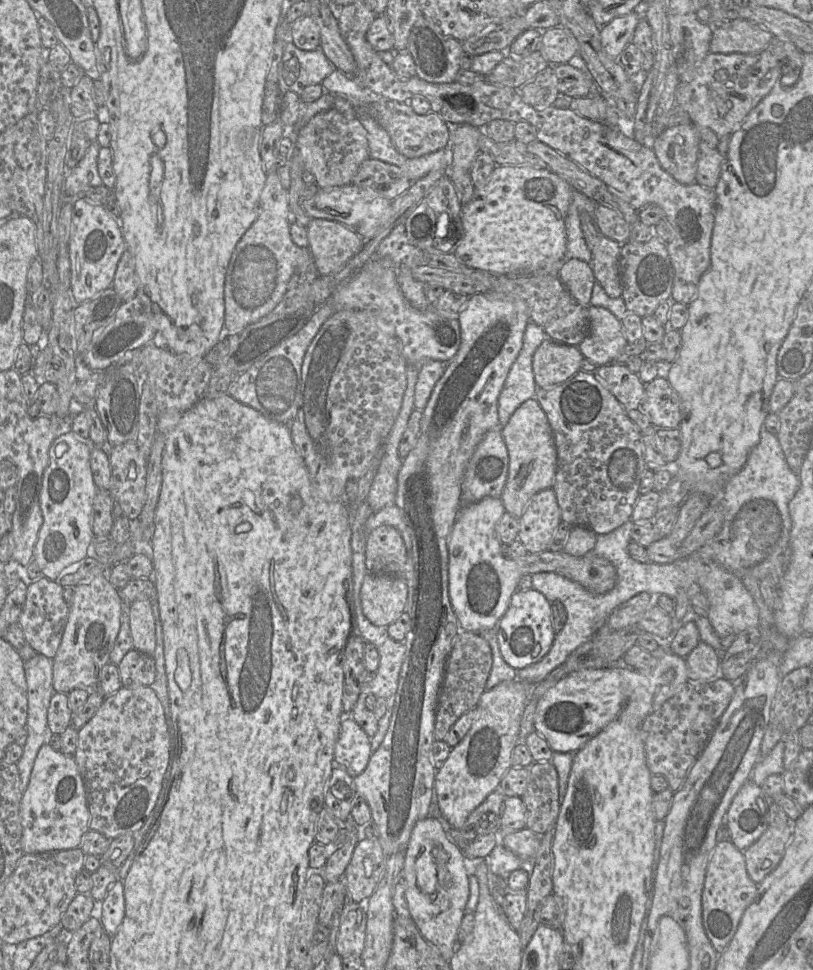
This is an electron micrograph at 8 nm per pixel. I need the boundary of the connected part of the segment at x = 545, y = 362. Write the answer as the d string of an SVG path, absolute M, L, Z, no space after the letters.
M545 339L536 349L533 373L538 388L552 388L573 377L581 370L584 356L577 346Z

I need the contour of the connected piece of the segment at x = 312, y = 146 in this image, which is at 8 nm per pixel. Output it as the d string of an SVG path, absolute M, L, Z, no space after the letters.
M334 108L317 114L300 128L296 133L295 147L305 171L314 175L319 189L351 184L361 163L369 158L367 132L359 119L347 119Z

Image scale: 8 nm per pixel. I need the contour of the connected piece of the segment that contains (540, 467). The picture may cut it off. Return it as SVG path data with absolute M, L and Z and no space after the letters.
M536 398L523 402L500 429L509 455L507 481L500 499L505 511L518 519L536 493L552 488L557 468L557 450L547 416Z

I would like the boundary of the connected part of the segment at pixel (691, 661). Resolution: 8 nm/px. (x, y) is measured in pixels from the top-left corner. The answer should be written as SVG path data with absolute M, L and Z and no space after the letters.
M700 641L685 657L688 680L711 680L719 676L720 660L718 652Z

